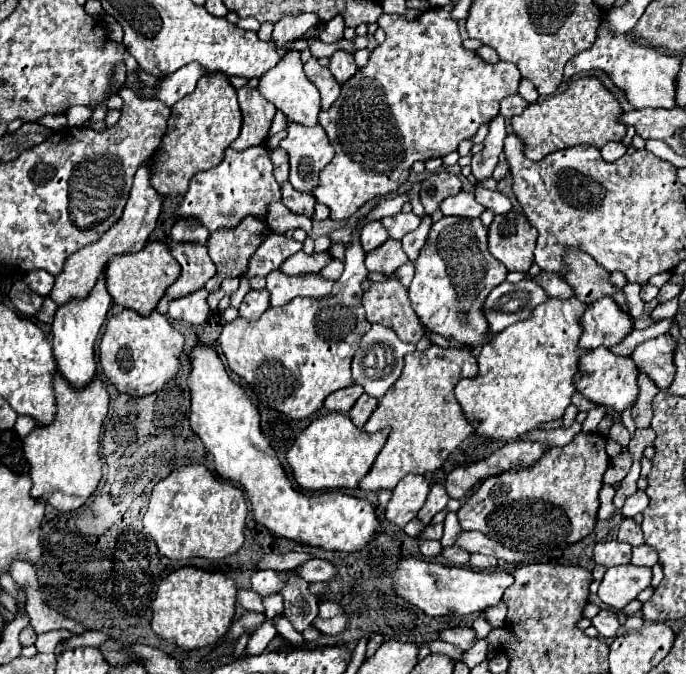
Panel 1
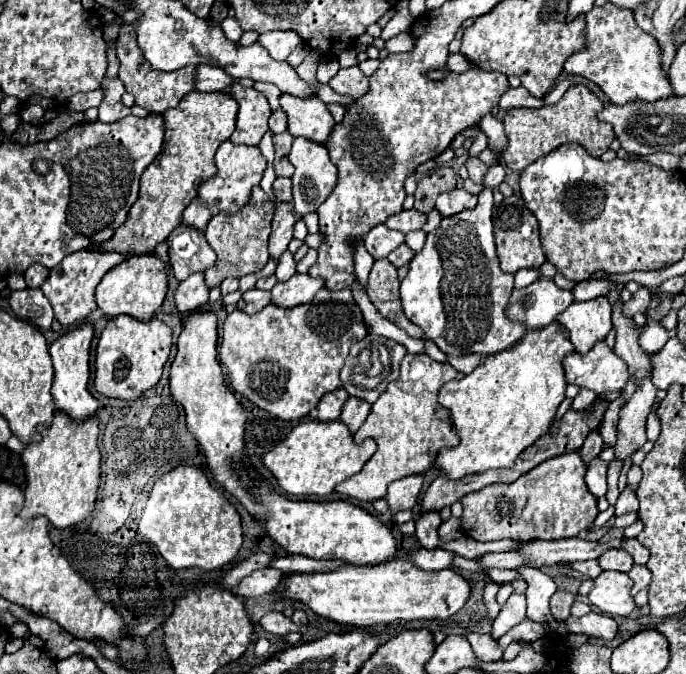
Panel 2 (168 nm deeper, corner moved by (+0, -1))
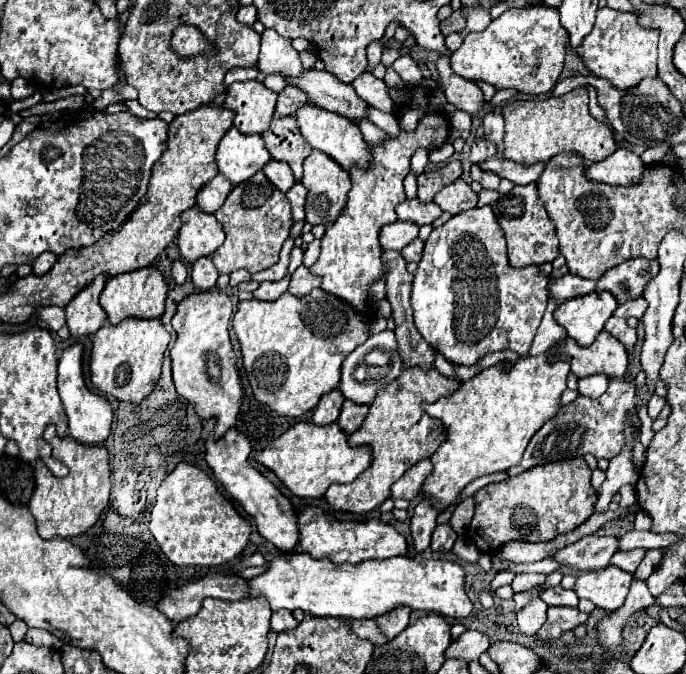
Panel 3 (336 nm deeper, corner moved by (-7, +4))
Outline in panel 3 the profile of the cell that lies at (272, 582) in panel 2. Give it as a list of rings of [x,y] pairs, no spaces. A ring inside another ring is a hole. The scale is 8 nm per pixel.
[[[209,572],[203,578],[191,580],[181,588],[171,590],[157,602],[161,610],[173,624],[179,624],[201,610],[205,598],[241,600],[247,596],[247,580],[239,576],[229,576],[223,572]]]

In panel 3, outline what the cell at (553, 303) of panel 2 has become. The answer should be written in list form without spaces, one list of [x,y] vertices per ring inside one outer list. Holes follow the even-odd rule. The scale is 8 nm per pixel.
[[[565,274],[563,278],[559,278],[557,282],[549,280],[549,294],[555,296],[557,304],[569,300],[569,298],[575,298],[575,296],[583,296],[583,294],[589,294],[595,290],[595,280],[585,280],[585,278],[579,278],[579,276],[573,276],[573,274]]]

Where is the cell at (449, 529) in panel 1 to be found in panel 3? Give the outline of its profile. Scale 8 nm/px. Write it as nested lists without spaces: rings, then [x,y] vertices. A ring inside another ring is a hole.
[[[549,558],[549,560],[543,560],[543,562],[535,562],[535,564],[517,564],[511,570],[513,572],[543,572],[545,576],[549,576],[551,572],[555,572],[559,568],[561,568],[561,562]]]

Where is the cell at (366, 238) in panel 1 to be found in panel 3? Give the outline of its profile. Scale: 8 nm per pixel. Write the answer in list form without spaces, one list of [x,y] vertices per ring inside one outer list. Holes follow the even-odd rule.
[[[393,222],[391,226],[385,226],[381,230],[379,242],[385,250],[401,250],[409,242],[413,242],[419,234],[419,226],[415,222]]]

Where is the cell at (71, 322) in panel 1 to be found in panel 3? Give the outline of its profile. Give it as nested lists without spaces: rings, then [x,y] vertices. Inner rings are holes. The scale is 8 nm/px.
[[[73,344],[69,346],[61,360],[59,360],[59,396],[65,408],[65,414],[69,418],[69,436],[75,438],[77,442],[89,444],[89,446],[101,446],[109,432],[111,432],[111,420],[113,420],[113,410],[111,404],[97,394],[91,394],[85,386],[83,380],[83,368],[81,368],[81,356],[83,356],[83,346]]]

